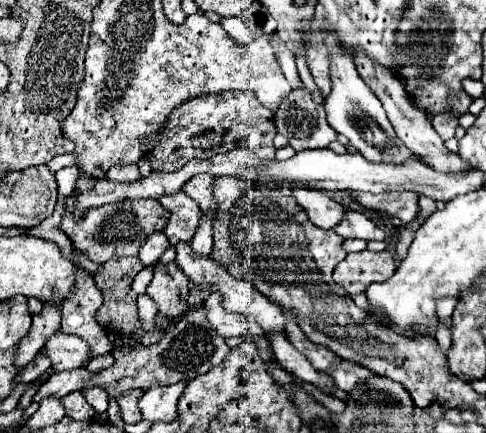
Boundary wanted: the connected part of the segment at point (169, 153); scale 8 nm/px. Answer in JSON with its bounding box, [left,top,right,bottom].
[144,90,276,172]

